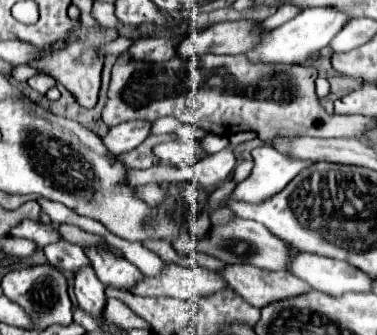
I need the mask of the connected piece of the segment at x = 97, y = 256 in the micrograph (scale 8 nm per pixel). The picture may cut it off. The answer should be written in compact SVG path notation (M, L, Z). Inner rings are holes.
M88 248L86 256L90 258L90 264L100 278L102 284L118 288L118 290L128 290L136 282L142 280L142 272L128 262L126 258L118 258L110 252L102 252L96 248Z

